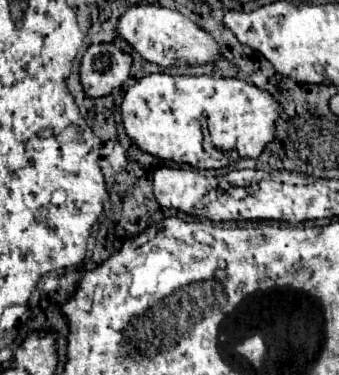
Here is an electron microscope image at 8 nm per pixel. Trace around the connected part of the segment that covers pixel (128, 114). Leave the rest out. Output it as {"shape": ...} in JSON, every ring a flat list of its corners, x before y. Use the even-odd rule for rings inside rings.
{"shape":[[150,74,124,94,122,122,126,134,142,152,162,160,190,164,198,170,218,170,236,158,258,158,276,140,274,126,280,102,266,90,238,78],[236,152,236,154,230,154]]}

